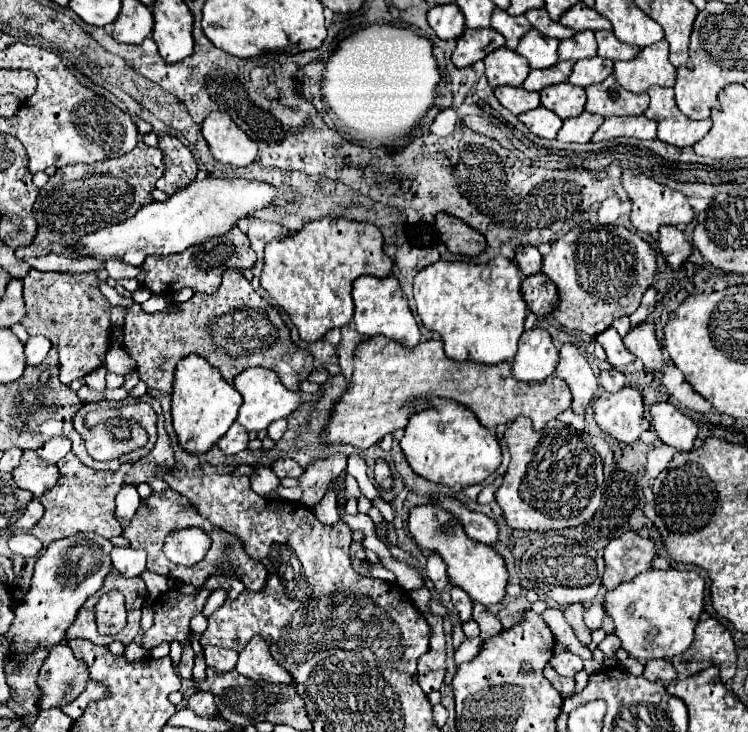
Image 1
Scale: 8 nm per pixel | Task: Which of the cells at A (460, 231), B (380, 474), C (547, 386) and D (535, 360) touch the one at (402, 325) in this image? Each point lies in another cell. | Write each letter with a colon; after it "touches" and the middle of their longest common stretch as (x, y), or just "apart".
A: apart
B: apart
C: touches (394, 340)
D: apart

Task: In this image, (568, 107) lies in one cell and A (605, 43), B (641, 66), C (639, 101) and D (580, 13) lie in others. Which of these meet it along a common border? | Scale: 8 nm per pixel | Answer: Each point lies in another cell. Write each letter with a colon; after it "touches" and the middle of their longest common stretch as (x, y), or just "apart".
A: apart
B: apart
C: touches (586, 99)
D: apart

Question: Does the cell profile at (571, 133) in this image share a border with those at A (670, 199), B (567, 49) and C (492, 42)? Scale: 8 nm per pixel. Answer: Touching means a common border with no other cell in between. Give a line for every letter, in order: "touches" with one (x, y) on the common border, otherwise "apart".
A: apart
B: apart
C: apart

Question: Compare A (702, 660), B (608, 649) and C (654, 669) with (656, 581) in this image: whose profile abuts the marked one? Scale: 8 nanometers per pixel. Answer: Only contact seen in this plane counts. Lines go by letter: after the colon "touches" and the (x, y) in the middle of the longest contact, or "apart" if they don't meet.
A: touches (689, 644)
B: touches (618, 638)
C: touches (657, 658)

